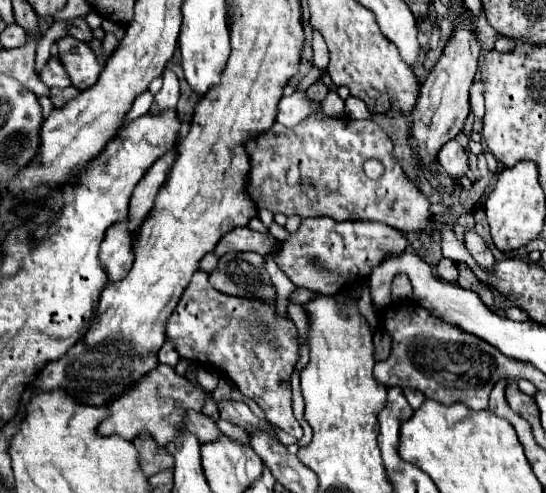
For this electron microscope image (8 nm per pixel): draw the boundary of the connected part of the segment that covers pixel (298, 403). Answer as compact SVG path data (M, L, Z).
M298 373L292 375L292 407L294 407L294 415L296 415L298 423L300 423L300 427L304 429L304 441L310 441L312 429L310 429L310 425L308 425L306 419L304 419L304 399L302 399L302 393L300 393Z

